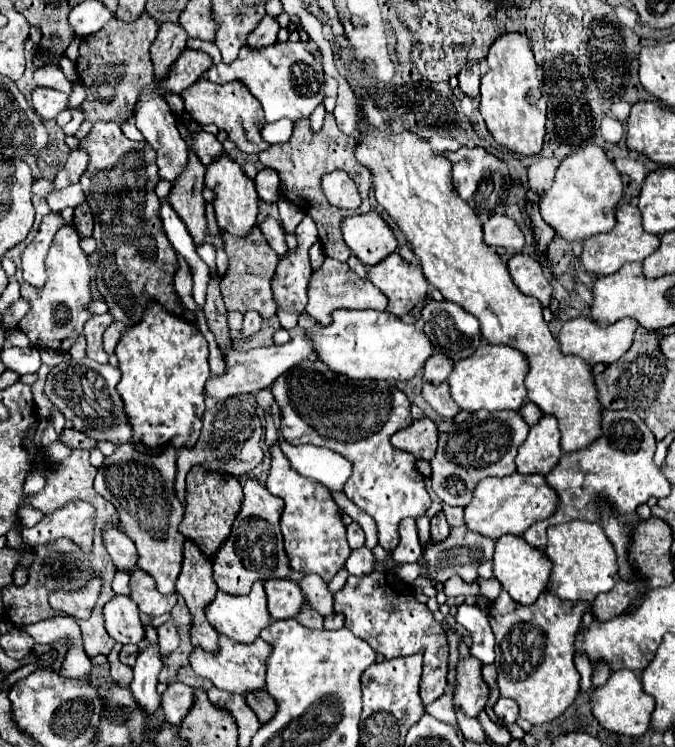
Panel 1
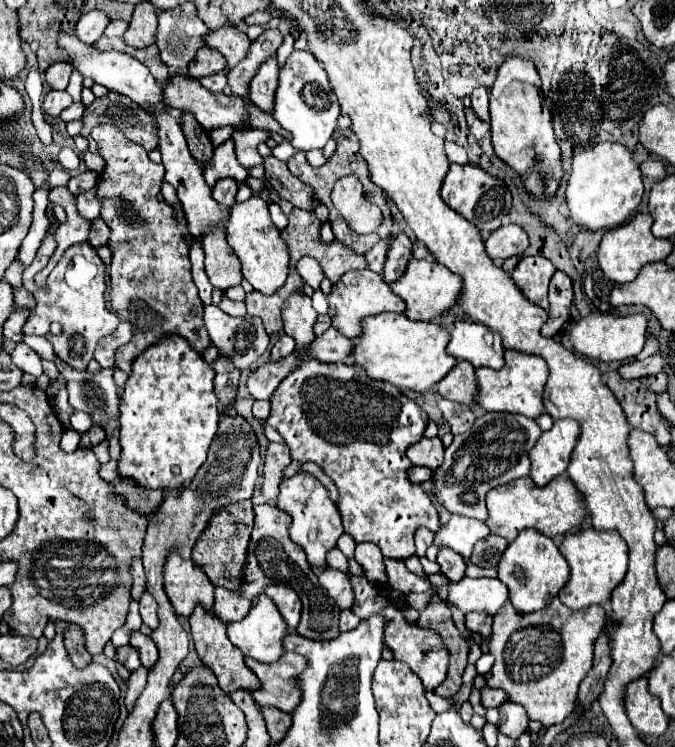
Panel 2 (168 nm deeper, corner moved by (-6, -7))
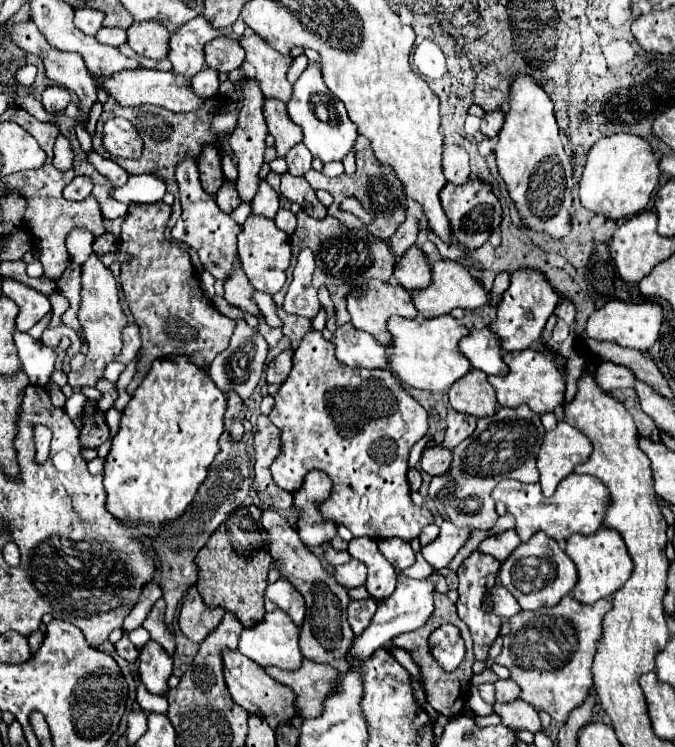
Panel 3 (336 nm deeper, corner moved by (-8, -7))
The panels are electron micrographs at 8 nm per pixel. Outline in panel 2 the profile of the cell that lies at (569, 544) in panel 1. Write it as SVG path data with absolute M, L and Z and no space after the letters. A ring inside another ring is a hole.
M594 527L572 531L562 539L560 553L570 565L570 579L560 589L558 599L570 609L584 609L610 601L612 591L628 571L628 547L616 531L598 531Z

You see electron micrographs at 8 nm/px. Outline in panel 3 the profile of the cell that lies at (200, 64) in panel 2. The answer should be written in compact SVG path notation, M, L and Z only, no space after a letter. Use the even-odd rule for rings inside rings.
M224 35L204 47L204 57L210 69L230 73L234 69L240 69L240 65L244 63L244 49L238 39Z

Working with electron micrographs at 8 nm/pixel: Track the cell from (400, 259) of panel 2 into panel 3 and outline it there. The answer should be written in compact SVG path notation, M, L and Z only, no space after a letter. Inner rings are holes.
M412 245L396 263L394 279L408 291L426 289L432 283L432 265L426 253Z

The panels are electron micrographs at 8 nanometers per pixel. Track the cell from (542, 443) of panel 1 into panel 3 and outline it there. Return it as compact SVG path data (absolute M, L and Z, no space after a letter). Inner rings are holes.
M560 421L554 431L548 431L538 455L538 471L542 493L550 497L558 483L566 479L576 465L584 463L592 453L592 443L582 431Z

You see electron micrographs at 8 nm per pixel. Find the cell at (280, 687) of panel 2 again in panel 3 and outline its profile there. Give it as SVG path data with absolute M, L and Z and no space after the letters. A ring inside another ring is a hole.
M304 659L298 671L282 671L276 667L266 667L266 673L278 683L294 689L294 693L298 695L296 707L300 719L320 717L326 697L338 691L340 671L310 659Z

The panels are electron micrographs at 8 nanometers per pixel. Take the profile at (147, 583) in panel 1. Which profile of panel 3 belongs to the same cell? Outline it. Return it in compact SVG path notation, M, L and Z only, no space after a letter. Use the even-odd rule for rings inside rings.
M158 599L158 603L152 607L152 611L142 627L150 633L152 641L160 643L168 655L174 655L176 643L174 643L172 631L168 629L168 625L164 621L164 611L166 611L166 603L164 603L164 599Z

